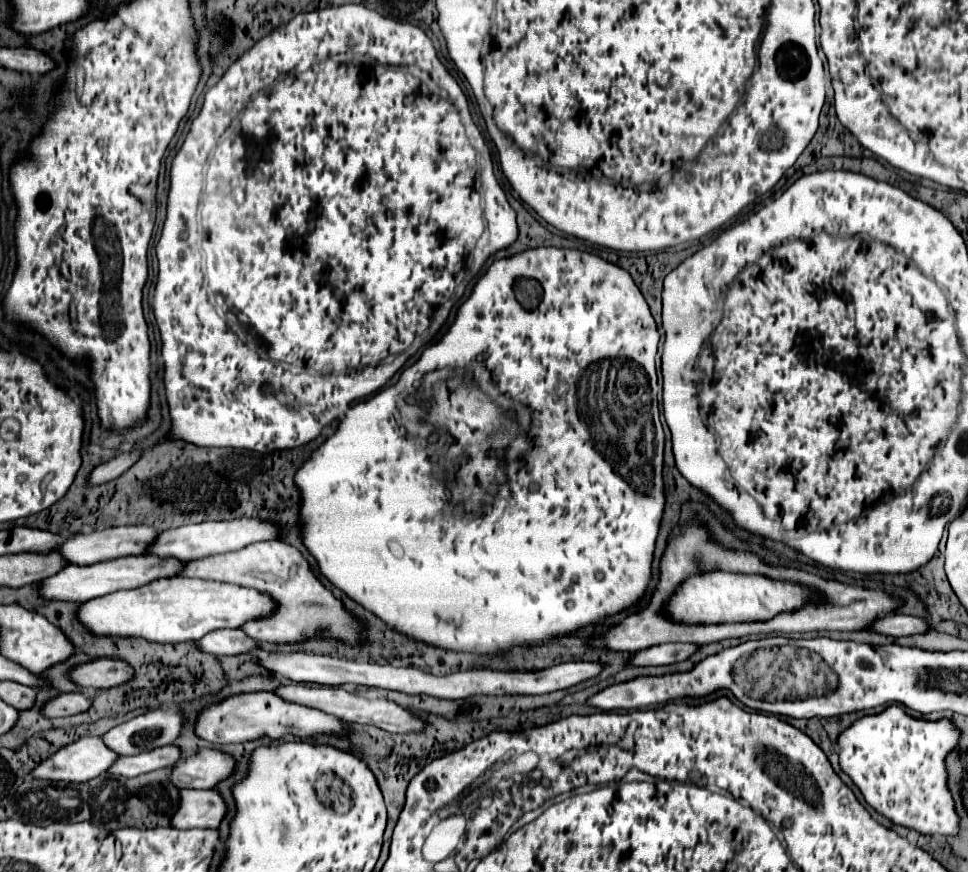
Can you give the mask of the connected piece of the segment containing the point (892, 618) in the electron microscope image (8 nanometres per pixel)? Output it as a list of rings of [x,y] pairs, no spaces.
[[[889,615],[883,617],[883,621],[875,621],[875,625],[871,627],[877,633],[885,633],[885,635],[917,635],[917,633],[927,633],[929,623],[923,621],[921,617],[911,617],[911,615]]]

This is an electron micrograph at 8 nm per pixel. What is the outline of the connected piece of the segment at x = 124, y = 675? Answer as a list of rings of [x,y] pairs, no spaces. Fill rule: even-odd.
[[[97,659],[73,669],[71,679],[87,689],[111,689],[133,679],[133,667],[121,659]]]

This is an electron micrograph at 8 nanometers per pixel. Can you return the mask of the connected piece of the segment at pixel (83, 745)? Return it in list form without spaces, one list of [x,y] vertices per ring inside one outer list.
[[[83,737],[43,761],[33,775],[51,781],[83,783],[105,773],[117,759],[119,755],[107,749],[101,737]]]

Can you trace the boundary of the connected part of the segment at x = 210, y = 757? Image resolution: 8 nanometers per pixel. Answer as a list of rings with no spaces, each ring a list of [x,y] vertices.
[[[201,749],[173,767],[171,781],[179,789],[213,789],[217,783],[231,777],[235,771],[235,757],[219,749]]]

